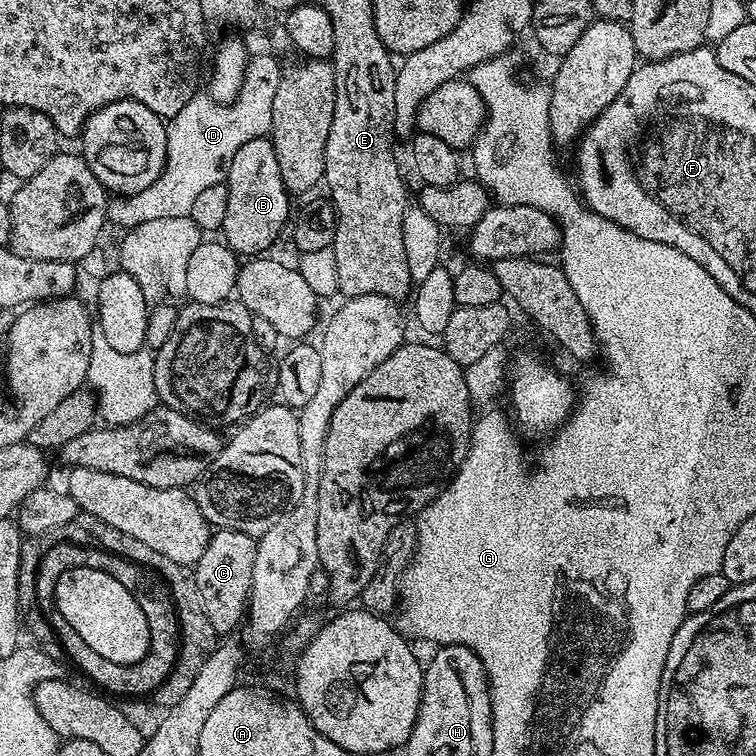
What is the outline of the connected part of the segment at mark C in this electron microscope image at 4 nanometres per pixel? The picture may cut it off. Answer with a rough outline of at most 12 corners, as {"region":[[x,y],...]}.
{"region":[[213,531],[194,566],[218,634],[245,619],[257,537]]}

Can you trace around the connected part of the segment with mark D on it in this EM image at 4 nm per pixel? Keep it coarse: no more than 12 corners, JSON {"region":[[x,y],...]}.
{"region":[[249,55],[236,99],[193,96],[146,190],[109,199],[120,230],[190,216],[267,137],[282,64]]}

